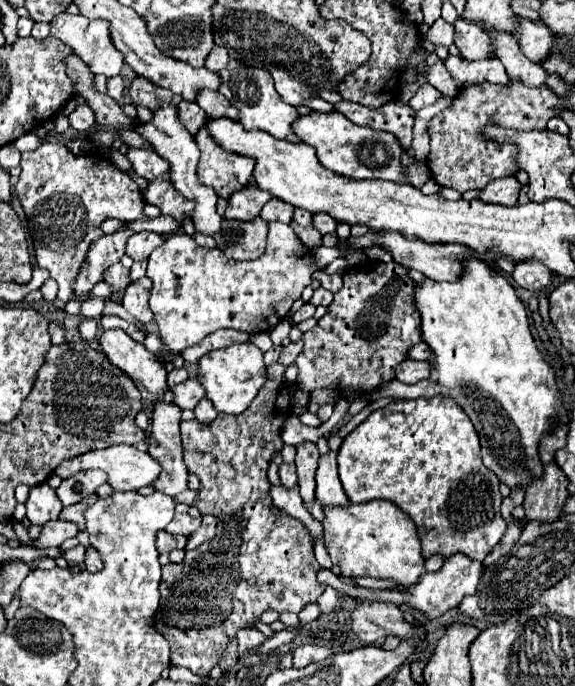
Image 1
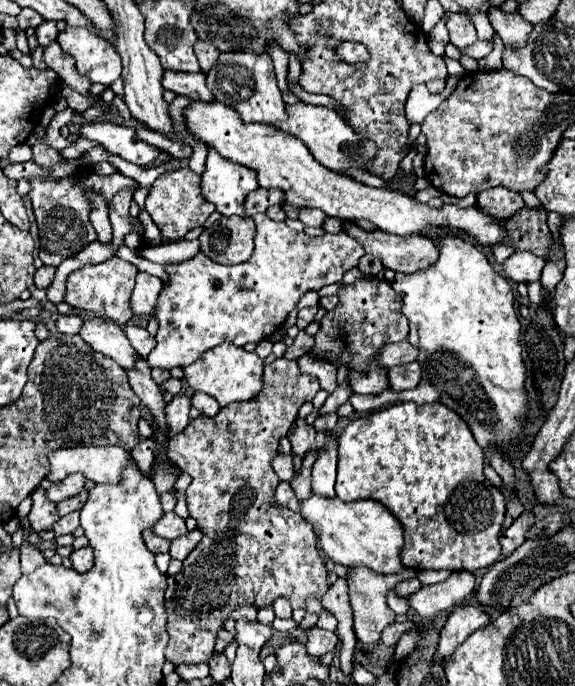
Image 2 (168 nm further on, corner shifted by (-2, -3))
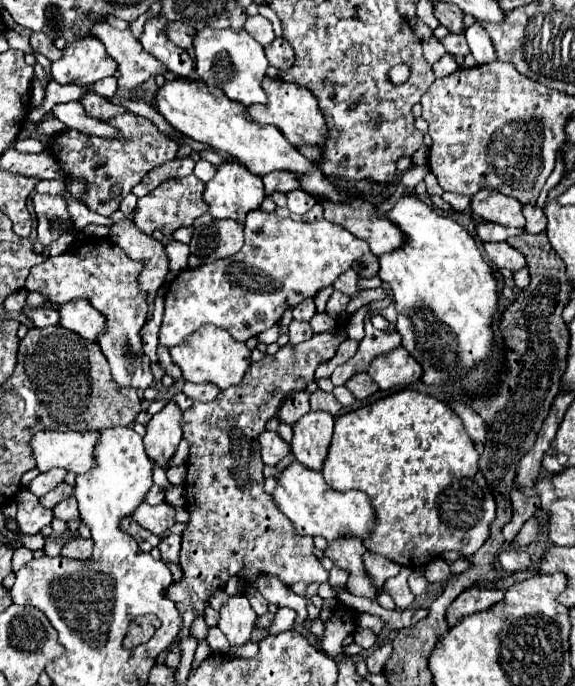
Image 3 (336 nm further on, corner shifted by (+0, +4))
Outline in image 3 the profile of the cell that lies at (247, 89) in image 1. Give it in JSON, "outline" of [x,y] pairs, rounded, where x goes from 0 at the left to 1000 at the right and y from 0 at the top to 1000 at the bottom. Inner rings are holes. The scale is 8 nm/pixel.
{"outline":[[[353,42],[343,45],[339,54],[339,103],[346,115],[353,115],[360,124],[370,124],[384,130],[402,147],[412,147],[426,156],[454,150],[461,153],[464,141],[454,130],[454,118],[464,109],[468,89],[461,83],[457,66],[447,63],[430,45],[381,45],[381,42]]]}

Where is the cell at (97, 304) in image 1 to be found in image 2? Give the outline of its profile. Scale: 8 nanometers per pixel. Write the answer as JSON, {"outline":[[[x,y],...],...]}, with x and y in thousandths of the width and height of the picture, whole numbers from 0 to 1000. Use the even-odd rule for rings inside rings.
{"outline":[[[103,461],[96,466],[99,484],[106,484],[106,487],[134,487],[141,472],[144,472],[144,466],[137,461]]]}

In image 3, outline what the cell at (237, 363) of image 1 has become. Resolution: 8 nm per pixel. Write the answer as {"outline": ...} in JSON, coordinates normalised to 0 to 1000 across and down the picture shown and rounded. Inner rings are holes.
{"outline":[[[357,474],[339,483],[318,503],[301,506],[297,512],[301,526],[315,535],[318,552],[332,558],[370,558],[381,567],[395,567],[402,561],[416,561],[426,550],[426,541],[437,532],[437,512],[423,497],[409,497],[395,483]]]}

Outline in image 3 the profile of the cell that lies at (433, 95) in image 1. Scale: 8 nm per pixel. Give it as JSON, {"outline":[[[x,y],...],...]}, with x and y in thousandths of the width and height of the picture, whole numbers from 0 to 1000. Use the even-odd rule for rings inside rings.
{"outline":[[[770,80],[757,95],[753,95],[753,106],[757,106],[757,115],[767,115],[767,112],[777,112],[784,109],[788,103],[795,101],[795,92],[788,89],[788,80]]]}

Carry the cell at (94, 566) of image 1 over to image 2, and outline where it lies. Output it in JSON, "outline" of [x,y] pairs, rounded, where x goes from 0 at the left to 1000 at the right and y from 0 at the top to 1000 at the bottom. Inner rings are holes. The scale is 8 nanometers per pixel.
{"outline":[[[151,796],[141,802],[127,802],[120,816],[134,834],[155,834],[162,828],[162,799]]]}

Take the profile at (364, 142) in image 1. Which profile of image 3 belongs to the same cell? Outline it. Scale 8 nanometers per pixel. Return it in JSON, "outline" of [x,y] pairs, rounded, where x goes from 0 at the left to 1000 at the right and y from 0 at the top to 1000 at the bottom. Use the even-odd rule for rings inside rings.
{"outline":[[[461,112],[457,118],[457,133],[464,136],[464,153],[437,153],[430,162],[440,171],[440,176],[454,182],[478,182],[489,188],[489,194],[510,208],[510,211],[548,211],[562,214],[569,206],[569,182],[565,171],[551,153],[551,144],[537,130],[517,127],[510,121],[492,121],[492,118],[471,118]]]}

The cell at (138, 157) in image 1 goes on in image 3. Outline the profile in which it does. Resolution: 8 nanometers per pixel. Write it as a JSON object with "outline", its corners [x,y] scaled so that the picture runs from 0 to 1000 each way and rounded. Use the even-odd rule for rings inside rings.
{"outline":[[[120,147],[110,153],[92,156],[89,162],[103,176],[110,176],[120,188],[134,188],[137,194],[151,194],[151,197],[169,197],[169,200],[183,200],[183,203],[203,203],[210,200],[210,194],[203,194],[203,188],[197,188],[197,182],[190,182],[179,173],[165,173],[165,171],[151,171],[148,159],[137,147]]]}

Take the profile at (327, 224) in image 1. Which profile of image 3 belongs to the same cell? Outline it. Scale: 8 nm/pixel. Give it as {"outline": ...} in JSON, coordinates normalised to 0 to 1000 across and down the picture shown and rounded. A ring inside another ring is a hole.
{"outline":[[[513,276],[513,278],[503,278],[499,281],[499,302],[506,310],[517,310],[517,313],[530,313],[548,296],[551,290],[544,290],[537,281],[527,281],[523,276]]]}

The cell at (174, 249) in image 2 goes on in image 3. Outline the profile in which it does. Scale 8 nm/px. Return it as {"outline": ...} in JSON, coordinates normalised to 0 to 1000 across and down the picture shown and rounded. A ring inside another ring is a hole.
{"outline":[[[297,348],[287,357],[287,372],[294,375],[294,392],[301,398],[311,398],[315,392],[325,389],[325,378],[329,378],[329,360],[322,354],[311,354],[304,348]]]}

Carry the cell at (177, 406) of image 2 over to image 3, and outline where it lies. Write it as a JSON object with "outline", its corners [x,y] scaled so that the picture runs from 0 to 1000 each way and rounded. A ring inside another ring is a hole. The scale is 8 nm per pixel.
{"outline":[[[297,582],[290,590],[266,605],[266,611],[256,617],[256,631],[249,637],[252,657],[259,669],[266,669],[273,678],[290,681],[294,669],[301,666],[311,643],[318,640],[318,625],[315,625],[315,608],[318,599],[311,590]]]}

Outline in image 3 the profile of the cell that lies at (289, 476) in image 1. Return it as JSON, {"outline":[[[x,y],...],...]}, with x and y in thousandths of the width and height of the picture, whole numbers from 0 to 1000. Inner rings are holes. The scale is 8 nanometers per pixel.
{"outline":[[[461,628],[450,637],[450,649],[454,649],[454,666],[461,678],[482,678],[496,663],[503,663],[503,646],[492,643],[482,631]]]}

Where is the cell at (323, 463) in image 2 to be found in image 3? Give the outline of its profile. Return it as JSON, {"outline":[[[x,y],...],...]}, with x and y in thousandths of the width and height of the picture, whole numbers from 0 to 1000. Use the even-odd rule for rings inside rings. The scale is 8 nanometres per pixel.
{"outline":[[[537,599],[510,620],[506,657],[534,684],[558,687],[579,634],[579,608],[562,599]]]}

